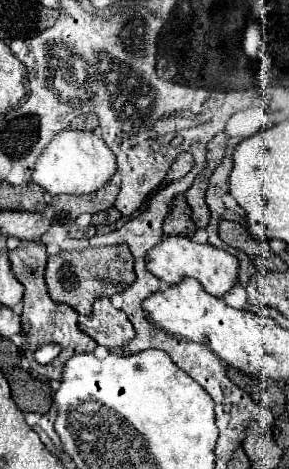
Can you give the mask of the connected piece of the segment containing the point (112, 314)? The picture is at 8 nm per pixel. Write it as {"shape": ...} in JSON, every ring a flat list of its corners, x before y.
{"shape":[[97,298,97,302,93,304,93,312,87,318,79,316,79,326,97,344,109,350,125,346,135,336,133,324,125,316,125,312,113,308,109,298]]}

